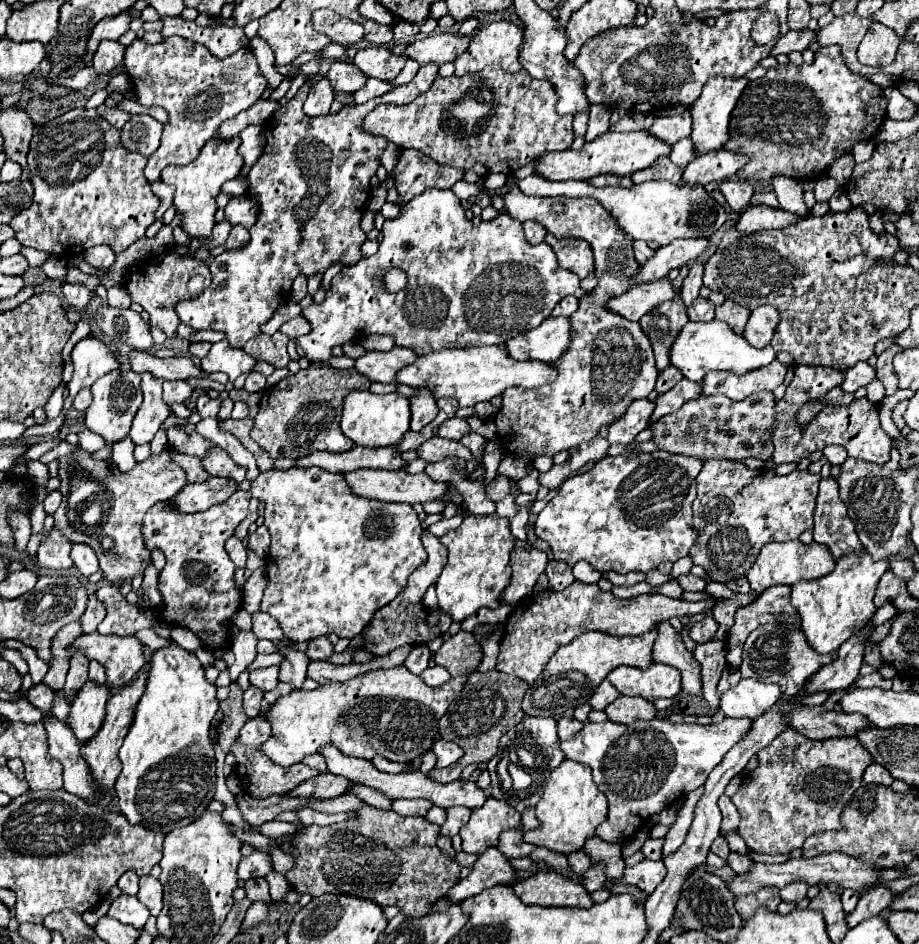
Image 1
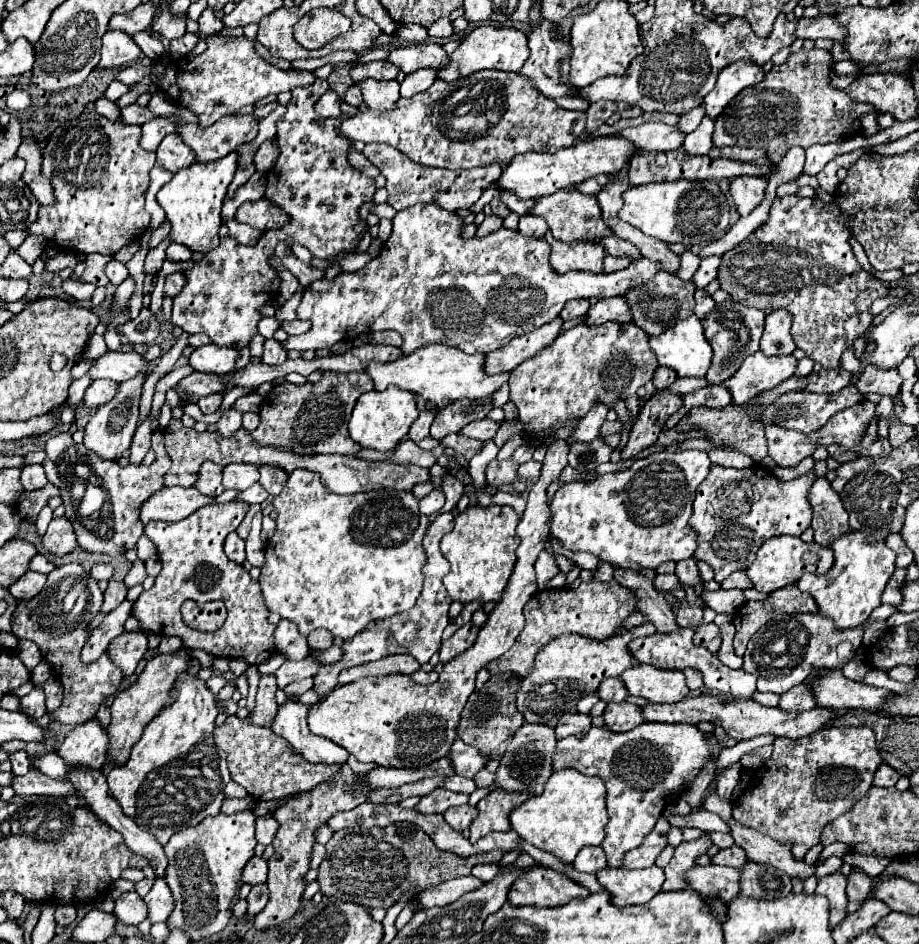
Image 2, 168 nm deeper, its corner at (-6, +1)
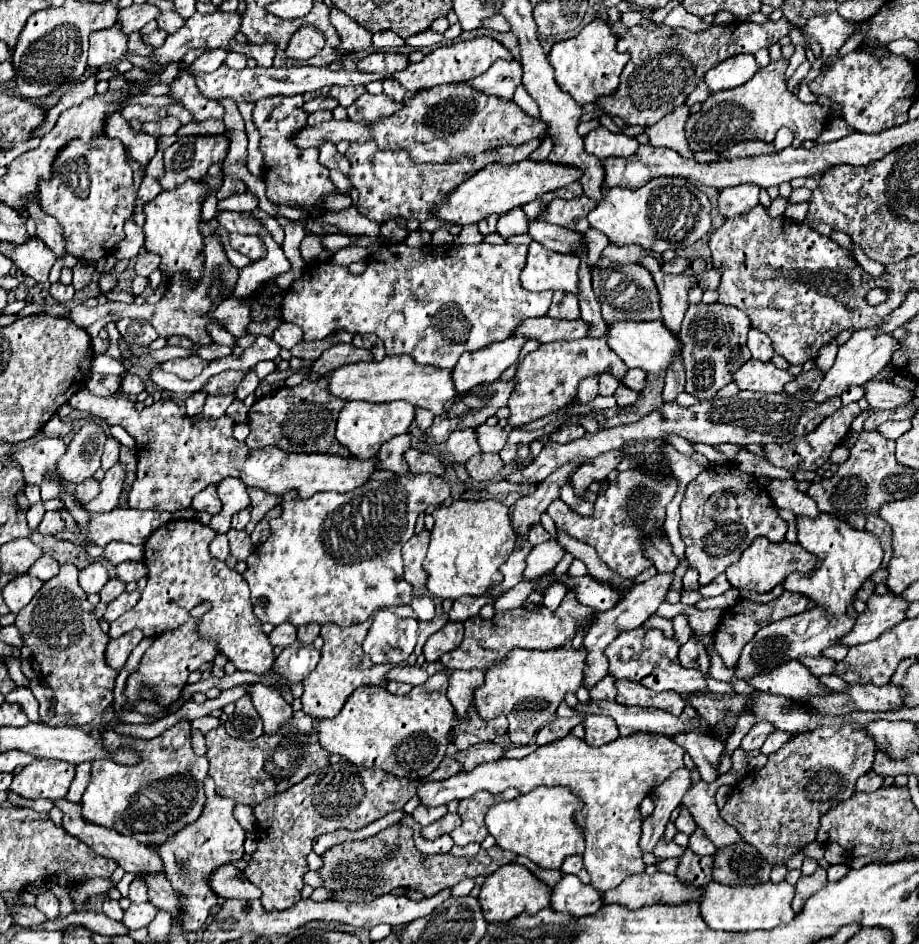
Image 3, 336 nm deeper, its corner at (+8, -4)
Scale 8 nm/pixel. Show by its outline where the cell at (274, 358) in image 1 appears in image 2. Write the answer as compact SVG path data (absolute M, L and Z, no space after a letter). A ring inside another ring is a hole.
M266 339L264 341L264 357L262 357L262 363L268 363L268 365L278 365L278 363L284 363L288 359L288 349L276 341L276 339Z

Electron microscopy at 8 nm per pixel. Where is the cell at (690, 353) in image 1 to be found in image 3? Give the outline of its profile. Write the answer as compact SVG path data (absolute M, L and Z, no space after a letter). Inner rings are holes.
M660 320L656 322L612 322L608 328L608 348L618 354L618 358L628 368L642 368L644 372L664 372L672 364L672 356L682 350L682 342L664 328Z

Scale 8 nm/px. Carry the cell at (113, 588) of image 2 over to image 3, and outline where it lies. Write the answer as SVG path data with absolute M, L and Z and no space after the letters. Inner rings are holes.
M110 578L108 584L100 590L100 598L102 598L104 604L110 604L110 602L112 602L114 598L118 598L124 590L126 590L126 584L124 584L122 580L118 580L118 578Z

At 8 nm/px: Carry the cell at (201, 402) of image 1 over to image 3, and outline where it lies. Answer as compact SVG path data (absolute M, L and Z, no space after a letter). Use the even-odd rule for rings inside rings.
M204 392L190 394L190 396L186 398L186 416L198 416L198 414L202 412L204 400L206 400L206 394L204 394Z

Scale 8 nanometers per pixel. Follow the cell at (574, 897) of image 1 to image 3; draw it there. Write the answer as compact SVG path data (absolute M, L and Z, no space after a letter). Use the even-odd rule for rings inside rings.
M508 864L504 868L498 868L492 876L486 876L482 888L480 888L480 906L486 922L508 922L522 912L536 914L542 908L550 906L550 886L540 882L526 866L520 864Z

